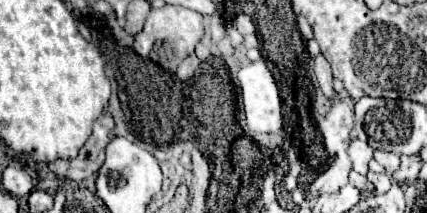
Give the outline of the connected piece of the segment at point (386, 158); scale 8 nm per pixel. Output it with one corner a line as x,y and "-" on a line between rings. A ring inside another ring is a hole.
375,150
373,158
388,171
388,173
394,173
398,167
400,167
400,157
394,155
392,152

